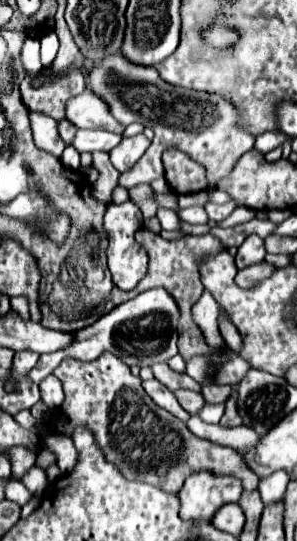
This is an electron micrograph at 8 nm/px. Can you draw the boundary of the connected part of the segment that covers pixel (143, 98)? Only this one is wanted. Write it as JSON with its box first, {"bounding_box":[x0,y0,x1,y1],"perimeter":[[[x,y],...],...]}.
{"bounding_box":[88,55,254,209],"perimeter":[[[112,55],[102,59],[100,63],[94,63],[94,69],[88,75],[88,85],[110,105],[112,115],[122,125],[142,123],[144,127],[150,127],[154,131],[152,145],[144,157],[160,157],[166,149],[178,147],[202,167],[206,167],[206,191],[180,195],[180,209],[192,205],[204,207],[210,201],[210,191],[216,189],[218,181],[226,177],[232,171],[234,163],[254,147],[254,135],[236,125],[238,109],[228,99],[214,93],[174,87],[162,81],[154,67],[138,67],[124,55]]]}

